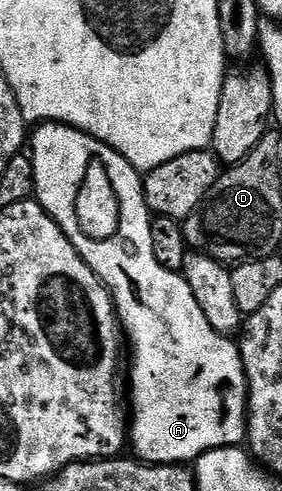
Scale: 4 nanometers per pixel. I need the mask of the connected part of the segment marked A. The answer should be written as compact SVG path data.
M42 123L37 126L38 129L33 130L32 136L28 141L28 153L29 156L34 159L34 170L36 171L36 187L34 188L36 199L44 207L44 211L48 211L48 215L53 221L62 228L64 235L72 243L72 247L76 247L78 254L84 259L84 263L88 263L88 267L92 267L92 271L95 275L101 279L102 284L105 285L106 290L110 292L111 299L114 300L114 307L118 310L118 320L124 330L125 336L128 338L128 345L134 348L134 366L130 369L130 401L128 397L128 405L134 408L134 414L131 412L128 417L128 441L132 446L134 445L133 456L137 460L145 461L147 465L180 465L183 463L194 463L197 462L198 458L202 456L203 453L211 453L214 449L228 449L231 447L238 447L247 440L246 436L246 414L248 412L248 402L246 399L246 372L242 366L242 351L237 344L234 345L229 336L225 333L218 333L212 327L212 323L208 323L208 319L204 315L204 311L200 311L200 303L196 303L196 295L192 295L192 287L188 287L185 277L181 273L173 273L168 271L164 267L160 267L160 263L156 263L156 255L152 255L152 227L150 222L152 220L152 214L150 208L146 205L146 200L144 199L144 191L142 190L142 183L144 180L143 174L139 170L132 167L132 163L128 163L128 159L124 159L124 155L120 155L112 147L108 147L104 143L100 143L95 137L90 137L87 133L81 133L78 129L73 129L71 125L60 125L57 123Z

